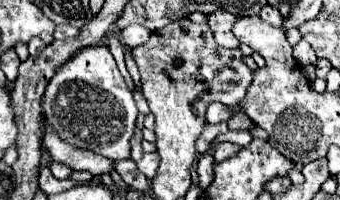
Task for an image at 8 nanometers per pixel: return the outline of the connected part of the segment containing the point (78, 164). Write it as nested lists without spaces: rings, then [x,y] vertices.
[[[45,124],[45,138],[43,138],[43,146],[49,150],[51,158],[69,166],[75,172],[91,172],[93,176],[99,174],[113,174],[115,172],[115,160],[75,148],[63,140],[59,140],[59,136],[55,136],[55,132],[51,132],[51,128],[47,128]]]

